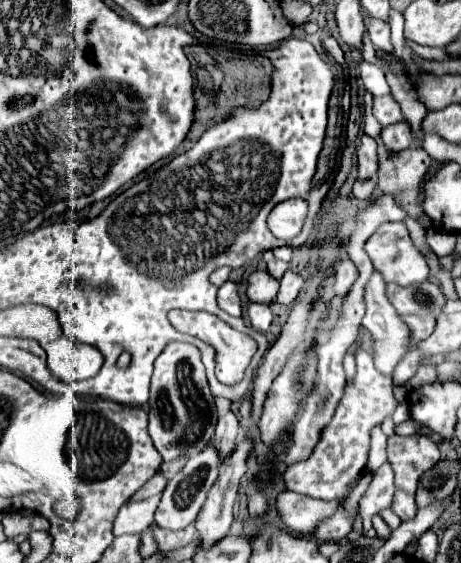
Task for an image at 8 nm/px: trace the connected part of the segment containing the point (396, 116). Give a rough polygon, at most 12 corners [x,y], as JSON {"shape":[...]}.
{"shape":[[391,96],[373,100],[373,116],[381,126],[405,120]]}

